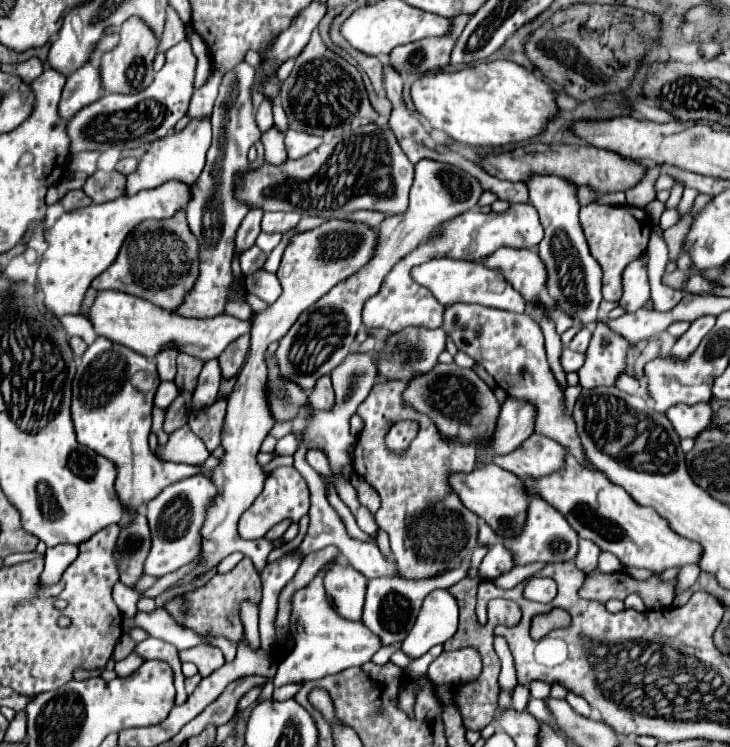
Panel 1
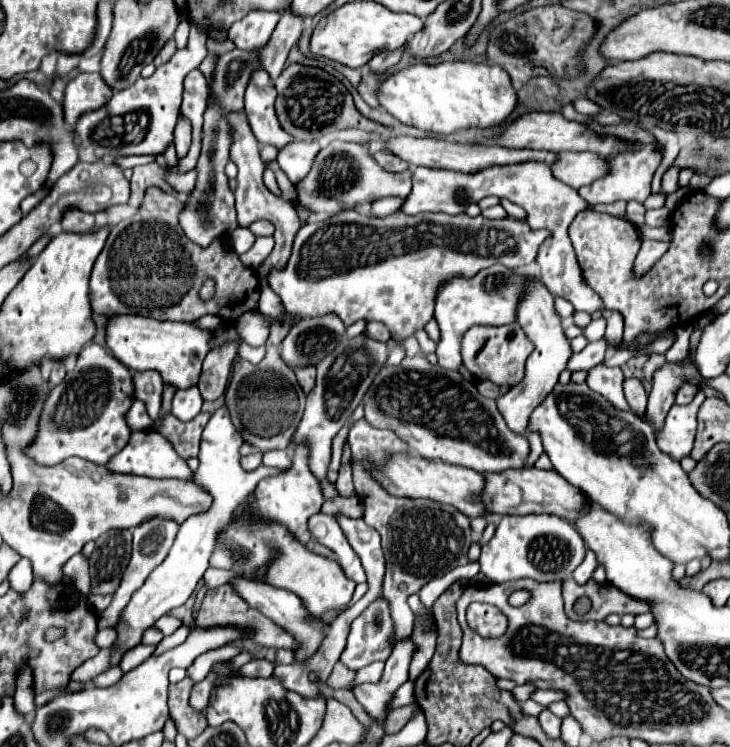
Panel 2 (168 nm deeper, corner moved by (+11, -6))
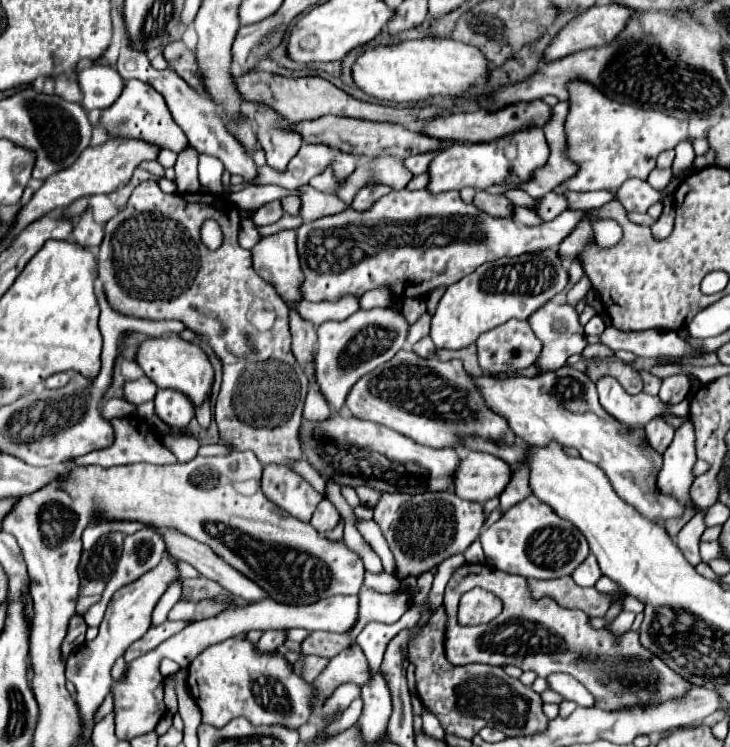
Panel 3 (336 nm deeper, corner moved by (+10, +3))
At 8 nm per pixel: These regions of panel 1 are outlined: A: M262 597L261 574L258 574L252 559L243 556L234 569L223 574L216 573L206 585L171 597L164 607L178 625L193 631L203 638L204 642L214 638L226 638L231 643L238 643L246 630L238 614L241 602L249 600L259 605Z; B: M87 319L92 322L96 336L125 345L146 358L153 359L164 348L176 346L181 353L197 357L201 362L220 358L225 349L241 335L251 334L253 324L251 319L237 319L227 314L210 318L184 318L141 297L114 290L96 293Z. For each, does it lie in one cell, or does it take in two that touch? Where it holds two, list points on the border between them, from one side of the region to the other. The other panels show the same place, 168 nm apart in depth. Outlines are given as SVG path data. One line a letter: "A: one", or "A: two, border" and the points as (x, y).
A: one
B: one

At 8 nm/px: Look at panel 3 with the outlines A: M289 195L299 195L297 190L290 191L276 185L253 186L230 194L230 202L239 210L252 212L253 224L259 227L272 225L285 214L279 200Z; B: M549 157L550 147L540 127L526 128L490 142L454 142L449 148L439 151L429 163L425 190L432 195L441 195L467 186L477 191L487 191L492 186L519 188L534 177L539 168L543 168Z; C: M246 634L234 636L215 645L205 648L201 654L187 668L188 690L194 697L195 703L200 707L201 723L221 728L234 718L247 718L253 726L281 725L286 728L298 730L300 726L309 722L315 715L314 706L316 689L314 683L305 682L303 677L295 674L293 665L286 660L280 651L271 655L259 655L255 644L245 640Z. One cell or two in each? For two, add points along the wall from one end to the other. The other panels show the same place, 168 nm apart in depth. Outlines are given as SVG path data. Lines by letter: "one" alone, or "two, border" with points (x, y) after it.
A: two, border (278, 201), (273, 200), (264, 203), (251, 211)
B: one
C: one

